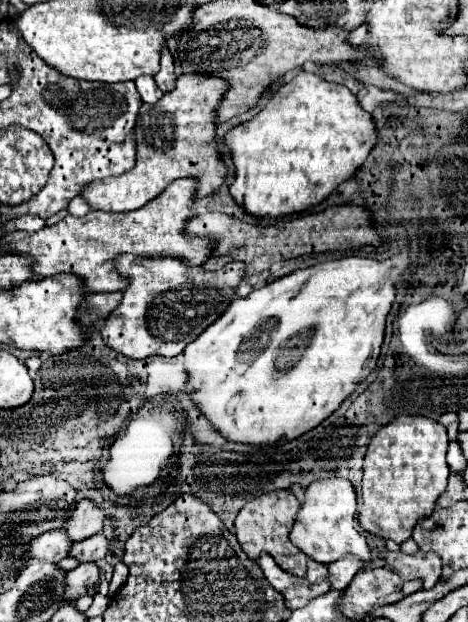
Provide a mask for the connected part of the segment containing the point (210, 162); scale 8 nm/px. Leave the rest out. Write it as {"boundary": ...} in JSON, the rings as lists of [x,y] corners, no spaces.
{"boundary":[[[185,73],[177,77],[175,89],[165,93],[157,103],[141,103],[135,123],[137,161],[125,175],[109,177],[97,183],[87,183],[81,189],[81,197],[91,209],[101,211],[131,211],[143,207],[155,199],[173,179],[191,177],[197,181],[195,199],[203,199],[215,193],[223,183],[223,165],[219,151],[215,149],[215,105],[223,97],[227,83],[211,75]]]}

